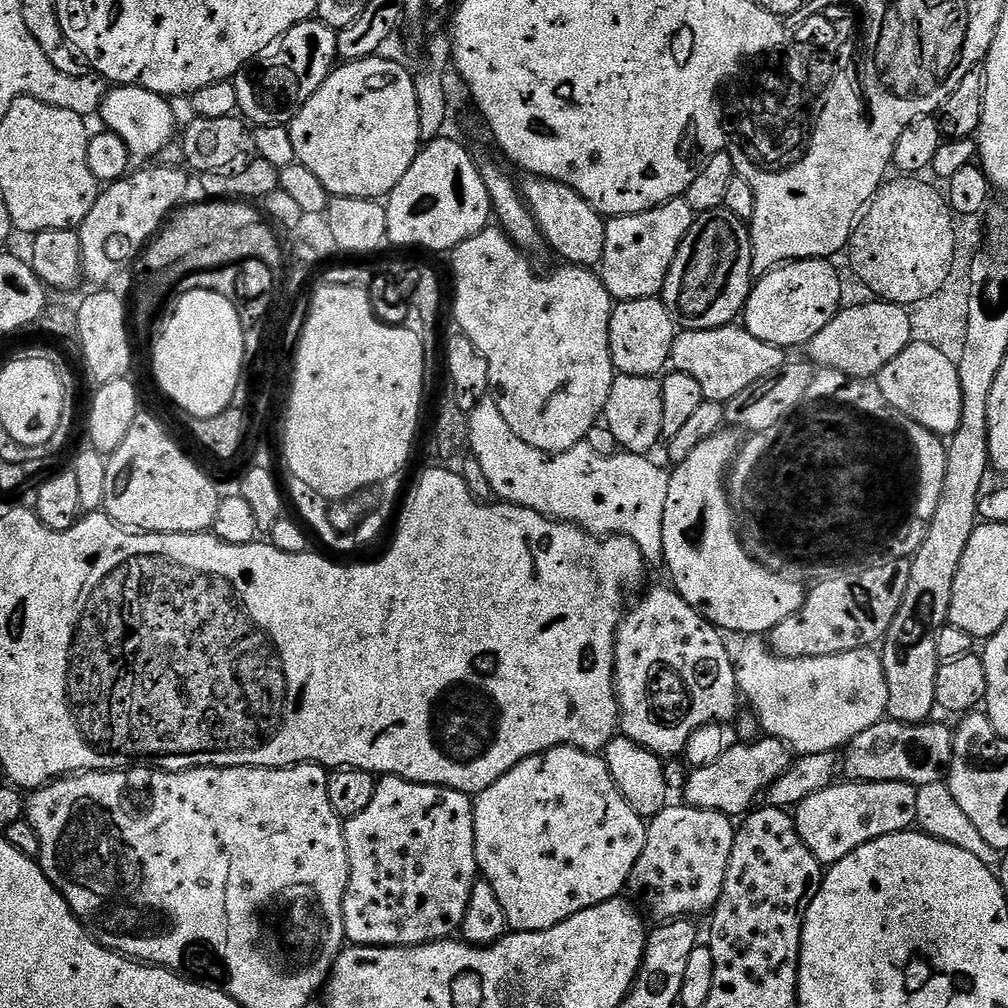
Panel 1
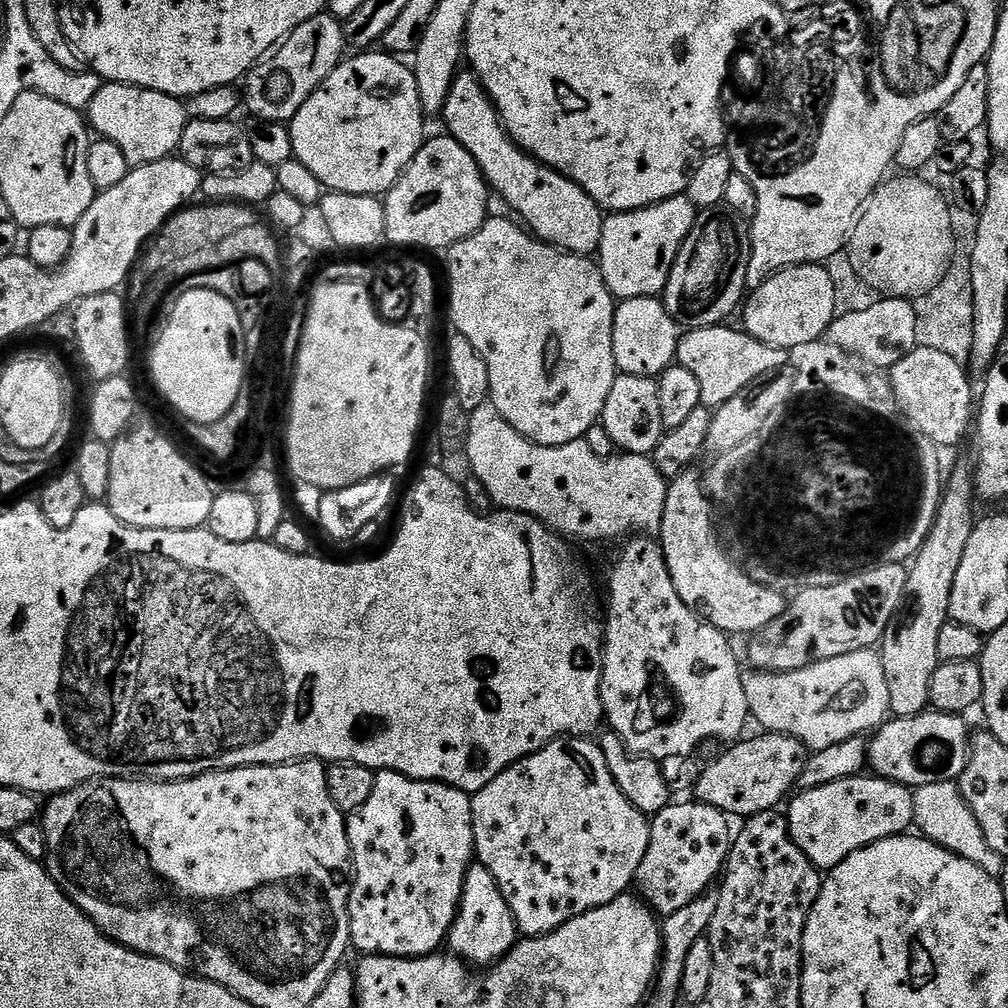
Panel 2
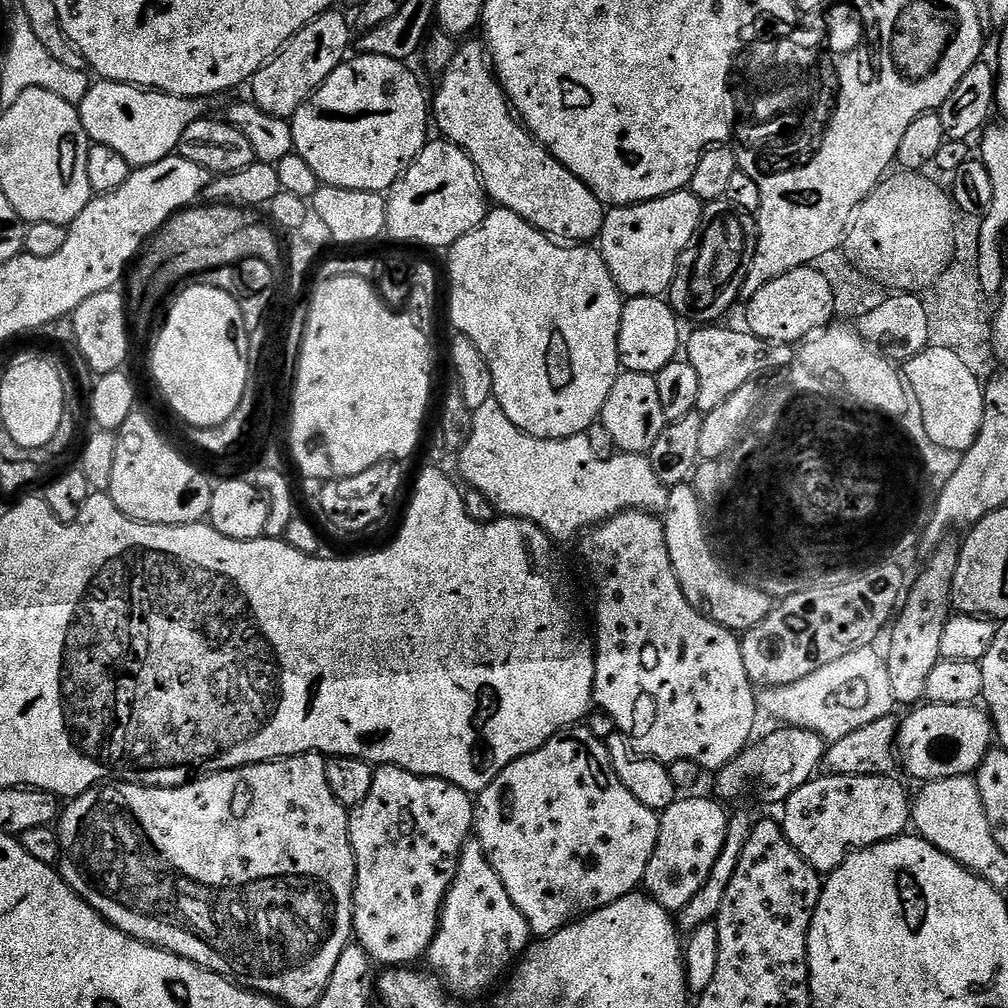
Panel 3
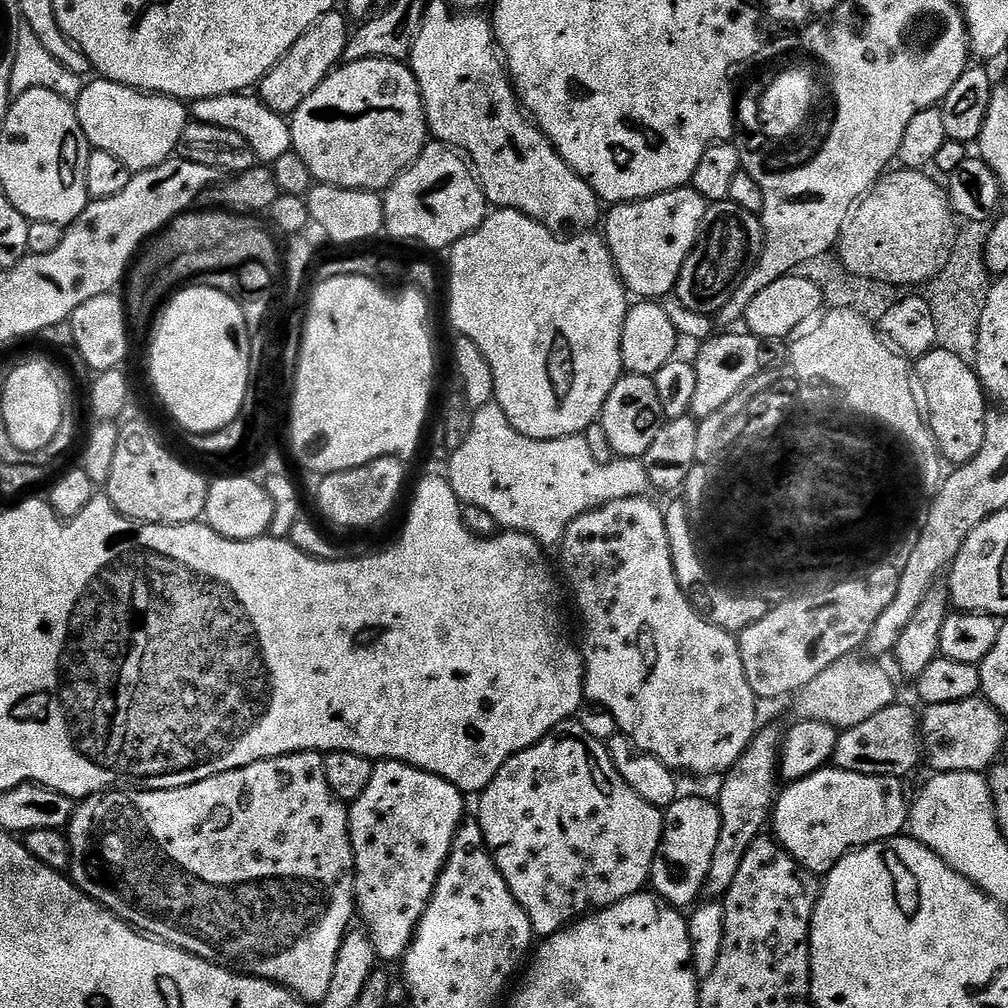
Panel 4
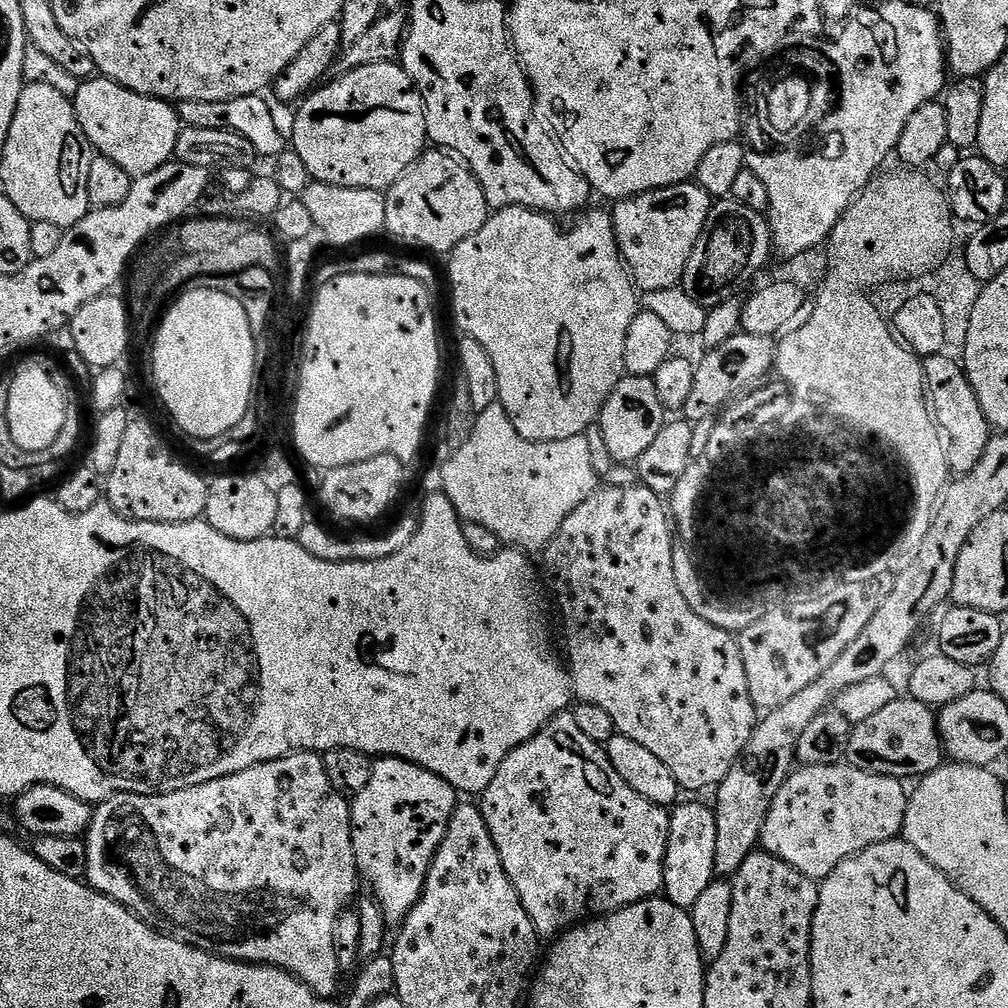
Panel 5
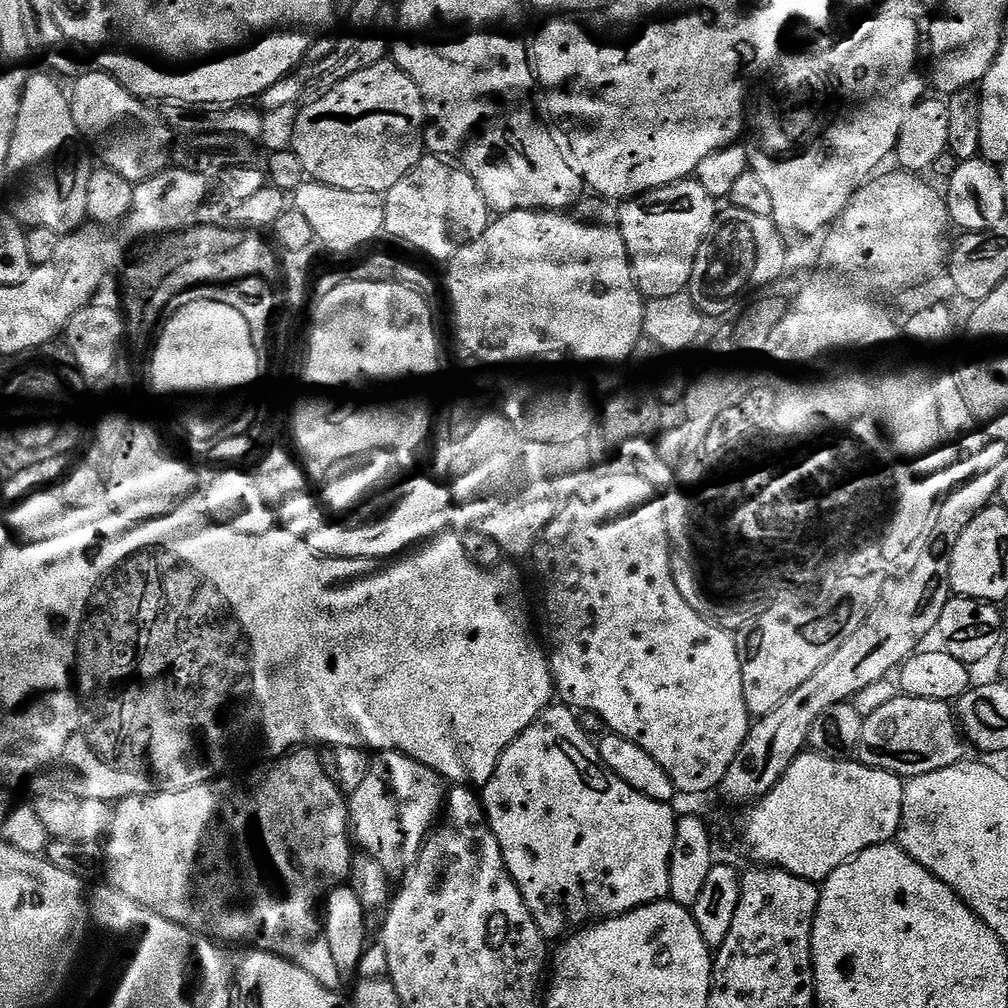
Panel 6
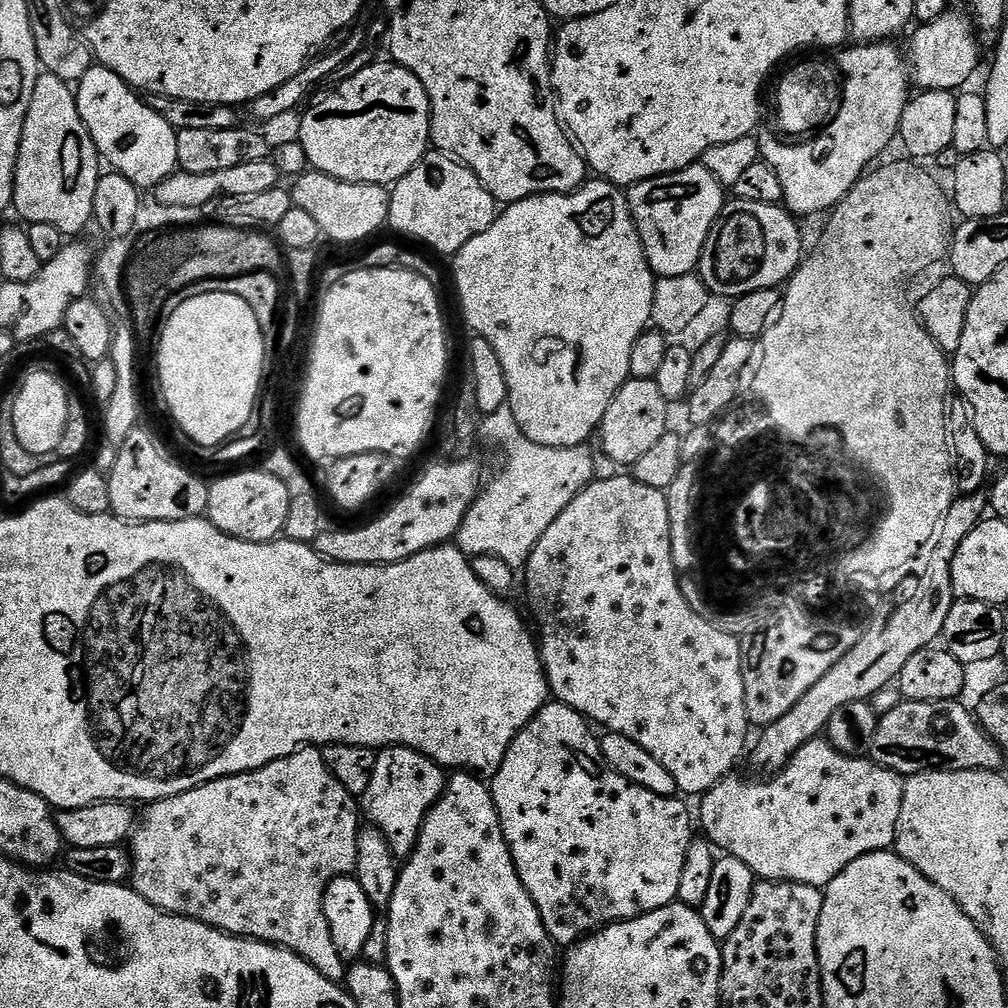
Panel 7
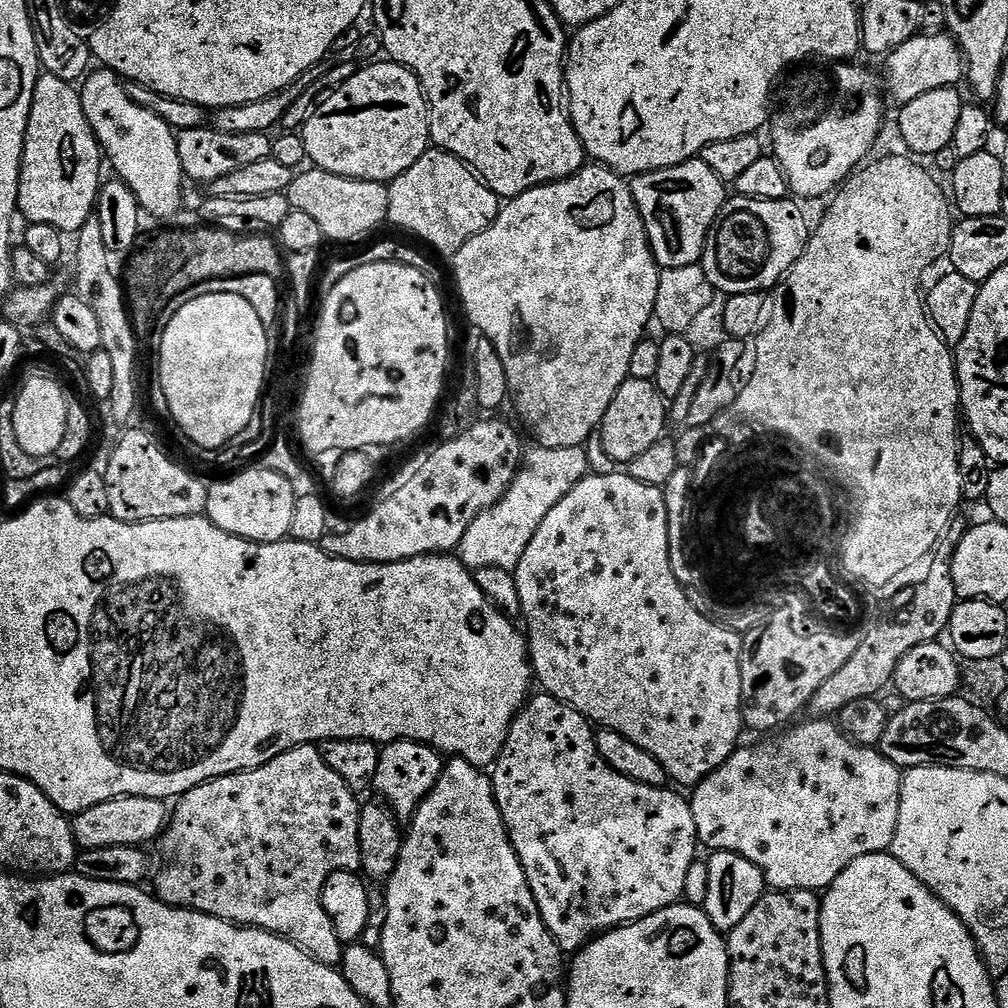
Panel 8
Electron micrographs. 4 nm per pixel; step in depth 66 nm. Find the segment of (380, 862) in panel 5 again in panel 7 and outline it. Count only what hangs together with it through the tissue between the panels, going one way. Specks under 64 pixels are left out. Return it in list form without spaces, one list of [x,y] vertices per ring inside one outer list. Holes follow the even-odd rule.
[[[393,746],[377,751],[374,774],[362,797],[362,812],[371,827],[382,830],[396,857],[407,858],[412,855],[420,836],[420,827],[428,811],[444,793],[445,783],[445,769],[413,748]]]

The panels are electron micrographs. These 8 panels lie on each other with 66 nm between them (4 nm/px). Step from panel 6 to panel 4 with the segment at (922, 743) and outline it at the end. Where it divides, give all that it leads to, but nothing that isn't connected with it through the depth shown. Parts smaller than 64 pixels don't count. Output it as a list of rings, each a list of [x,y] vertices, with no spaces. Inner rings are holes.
[[[897,702],[886,710],[878,710],[878,714],[866,718],[866,722],[858,722],[858,726],[843,729],[831,763],[854,774],[905,778],[922,764],[922,737],[917,713],[915,716],[903,702]]]

